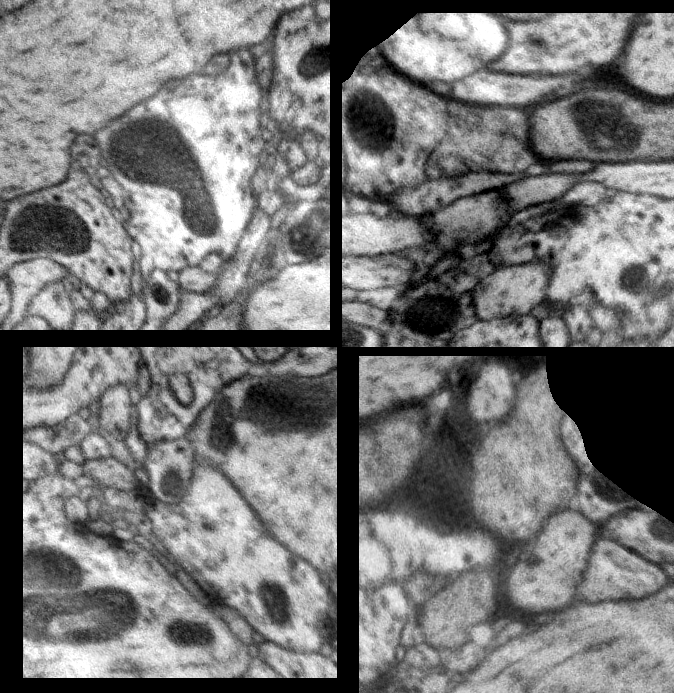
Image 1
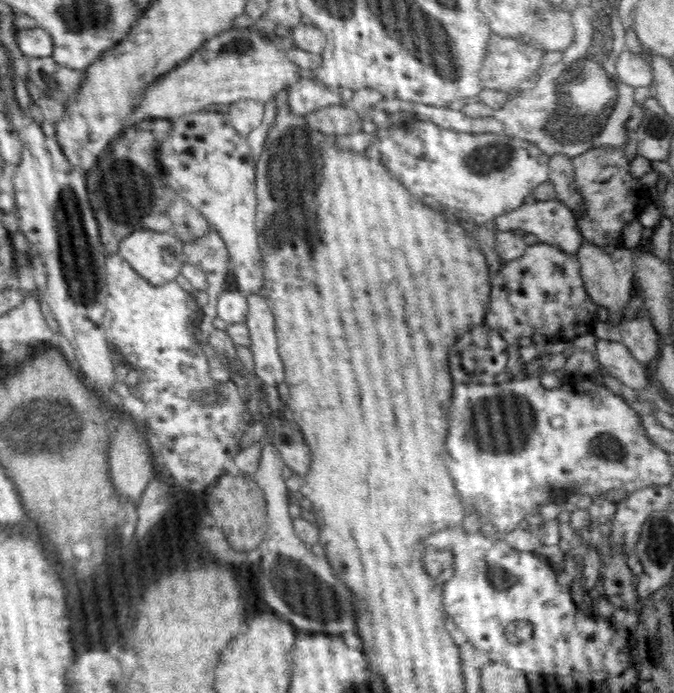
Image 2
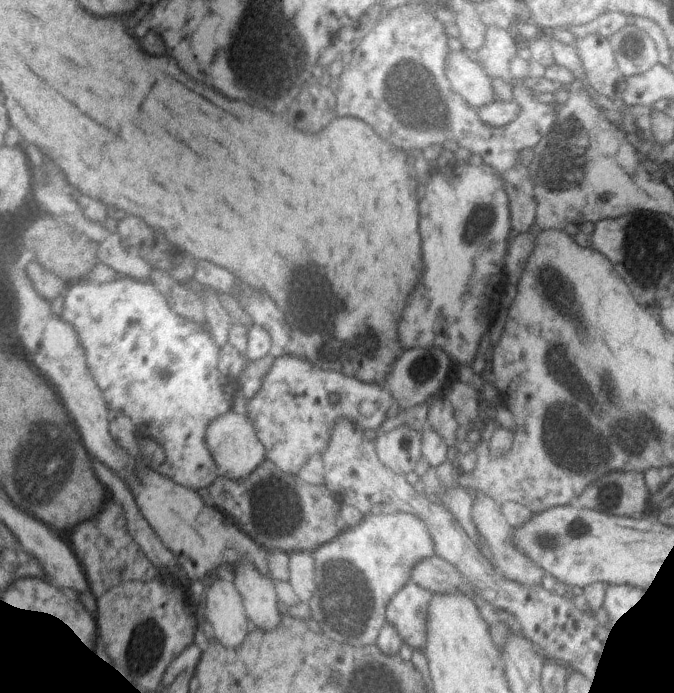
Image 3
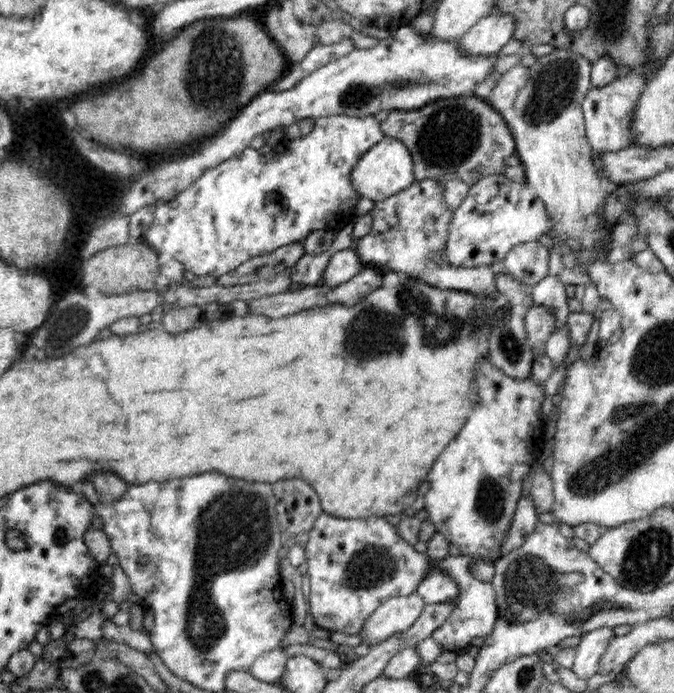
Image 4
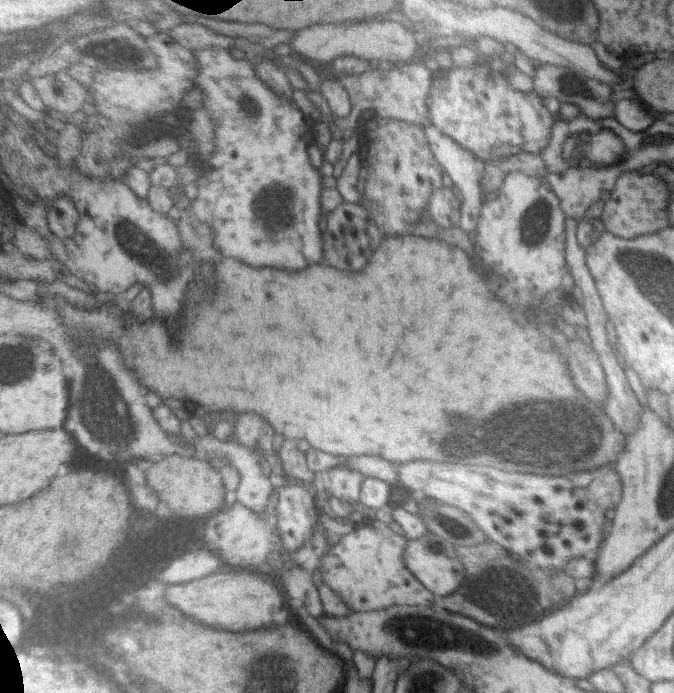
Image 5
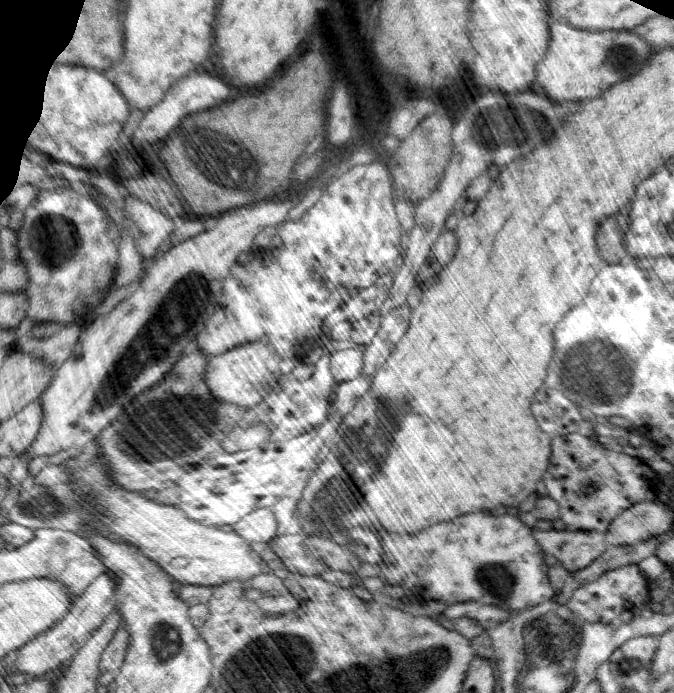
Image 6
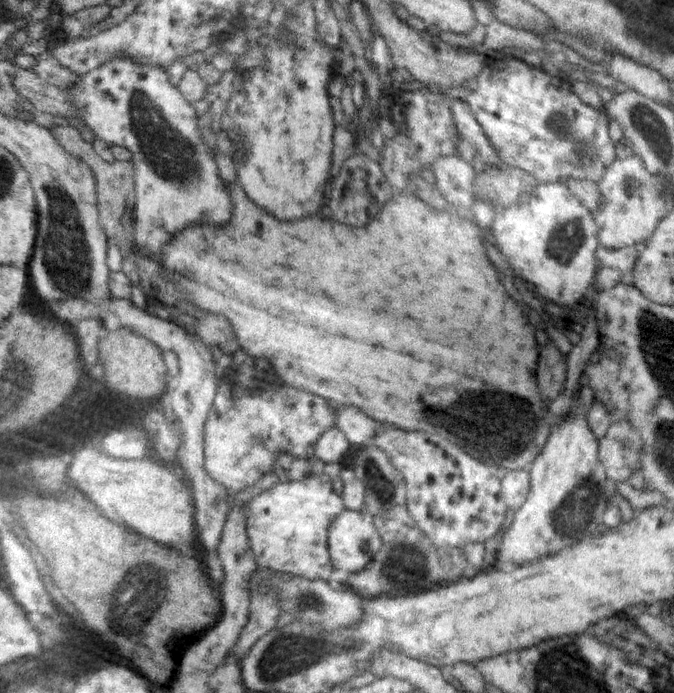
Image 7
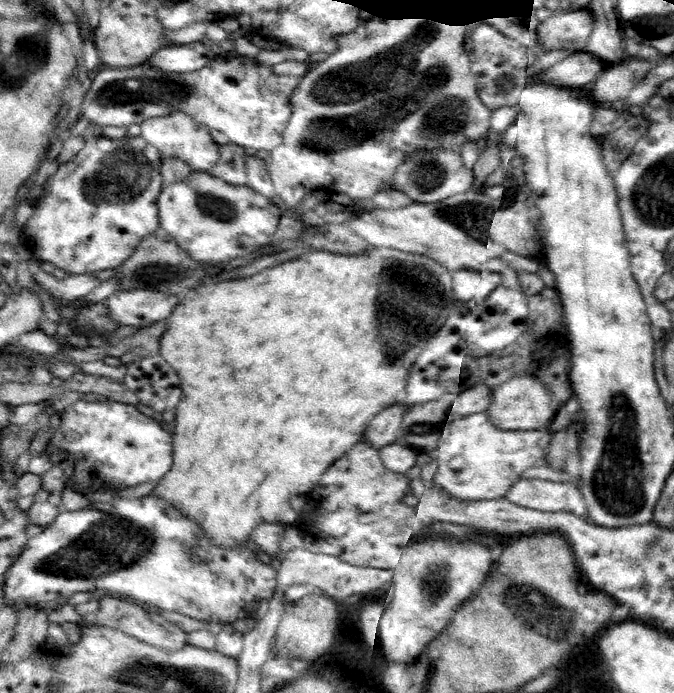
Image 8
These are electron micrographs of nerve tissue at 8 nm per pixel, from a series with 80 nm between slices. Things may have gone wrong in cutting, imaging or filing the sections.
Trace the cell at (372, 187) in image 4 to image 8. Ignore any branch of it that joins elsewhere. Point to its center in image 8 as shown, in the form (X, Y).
(523, 404)

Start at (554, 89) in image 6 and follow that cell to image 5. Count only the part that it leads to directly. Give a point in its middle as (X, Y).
(28, 396)

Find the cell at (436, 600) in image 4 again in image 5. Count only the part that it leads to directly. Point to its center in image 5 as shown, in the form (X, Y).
(465, 169)

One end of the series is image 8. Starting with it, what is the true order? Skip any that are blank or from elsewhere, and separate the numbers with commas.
8, 7, 5, 2, 6, 4, 3, 1

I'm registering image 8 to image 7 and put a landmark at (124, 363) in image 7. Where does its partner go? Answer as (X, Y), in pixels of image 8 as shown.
(305, 641)

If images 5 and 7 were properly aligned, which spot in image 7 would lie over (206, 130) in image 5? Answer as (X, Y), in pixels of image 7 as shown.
(253, 29)

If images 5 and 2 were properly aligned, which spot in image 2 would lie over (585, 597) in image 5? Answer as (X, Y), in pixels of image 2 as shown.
(133, 118)

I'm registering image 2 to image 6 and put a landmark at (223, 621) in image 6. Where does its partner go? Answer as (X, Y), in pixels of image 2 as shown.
(277, 4)

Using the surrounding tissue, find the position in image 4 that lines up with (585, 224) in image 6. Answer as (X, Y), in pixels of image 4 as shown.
(104, 446)

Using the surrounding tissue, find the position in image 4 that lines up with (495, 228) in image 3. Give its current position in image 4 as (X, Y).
(504, 499)

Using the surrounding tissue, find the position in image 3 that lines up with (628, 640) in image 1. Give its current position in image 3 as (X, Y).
(33, 76)

